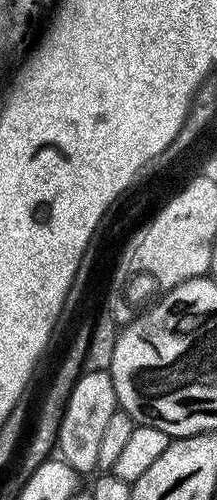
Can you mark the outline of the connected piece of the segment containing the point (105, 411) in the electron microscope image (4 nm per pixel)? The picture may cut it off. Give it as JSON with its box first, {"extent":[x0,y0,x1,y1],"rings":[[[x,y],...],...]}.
{"extent":[56,371,119,474],"rings":[[[83,371],[74,383],[74,389],[66,400],[66,409],[62,415],[62,425],[58,431],[56,445],[61,459],[79,474],[95,471],[98,468],[100,438],[104,435],[105,426],[112,418],[112,414],[117,411],[119,411],[118,399],[109,371]]]}

